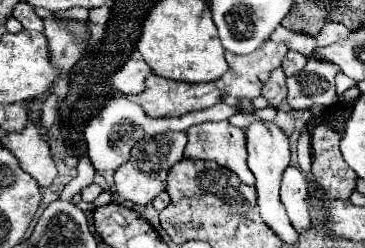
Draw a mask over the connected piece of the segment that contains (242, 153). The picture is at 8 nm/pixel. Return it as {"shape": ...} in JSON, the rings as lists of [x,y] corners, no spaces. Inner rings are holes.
{"shape":[[[208,121],[202,123],[200,127],[190,127],[186,131],[188,143],[184,149],[184,157],[188,159],[206,159],[206,161],[216,161],[230,171],[234,171],[242,183],[254,185],[254,175],[246,165],[246,145],[244,145],[244,131],[240,127],[230,125],[228,121]]]}

